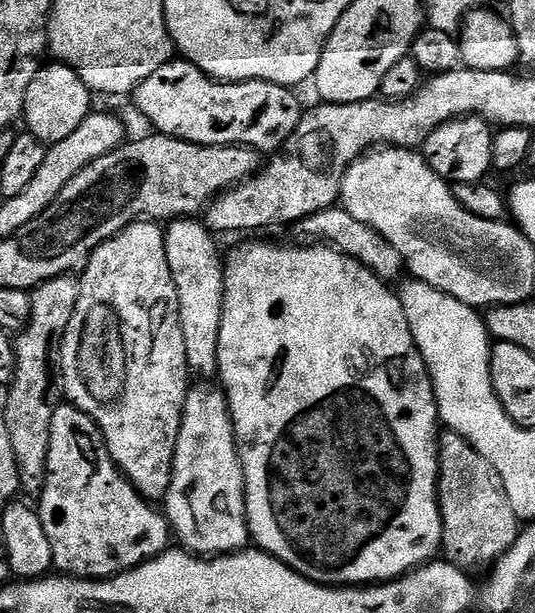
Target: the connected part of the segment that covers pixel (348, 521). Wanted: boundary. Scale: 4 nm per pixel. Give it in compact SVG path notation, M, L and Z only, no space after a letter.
M247 242L237 247L231 255L226 255L223 267L218 377L223 378L221 389L227 399L235 429L235 446L239 449L239 462L243 466L249 538L258 549L281 560L301 577L319 582L322 586L361 587L393 582L427 565L440 553L443 544L443 521L439 511L441 423L435 403L435 389L425 368L425 360L413 340L409 320L405 320L405 308L398 293L348 254L322 244L311 244L306 248L299 246Z

